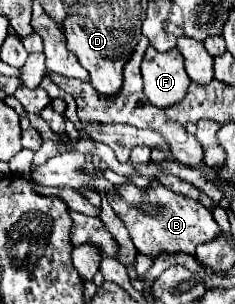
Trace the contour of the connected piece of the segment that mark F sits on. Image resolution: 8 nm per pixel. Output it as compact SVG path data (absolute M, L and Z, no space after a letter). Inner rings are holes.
M148 47L142 59L142 77L148 101L160 109L172 107L184 99L190 85L178 49L160 53L154 47Z

